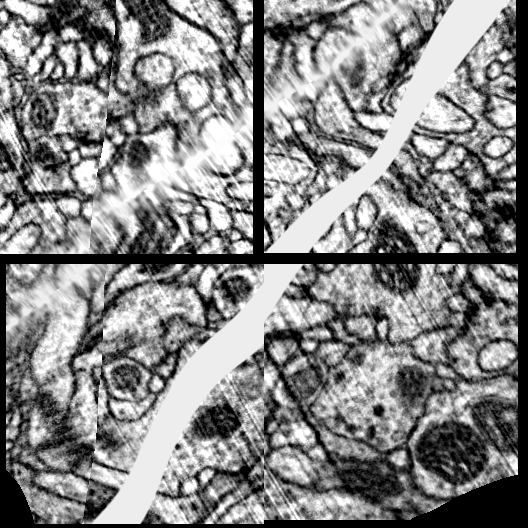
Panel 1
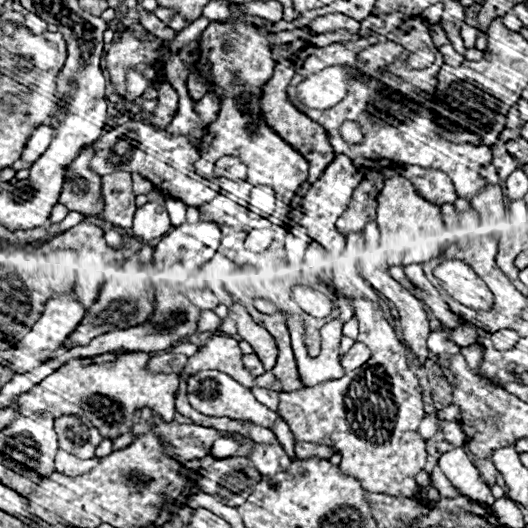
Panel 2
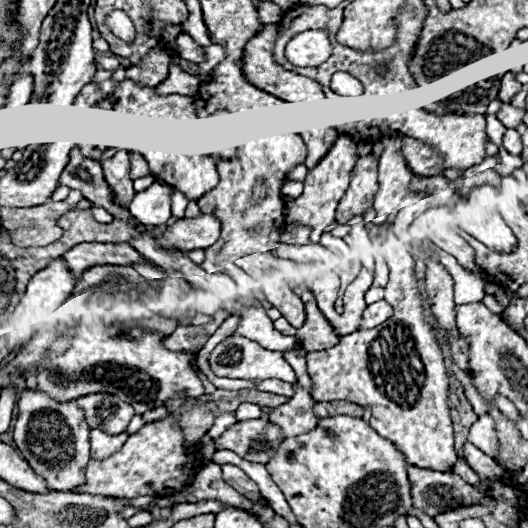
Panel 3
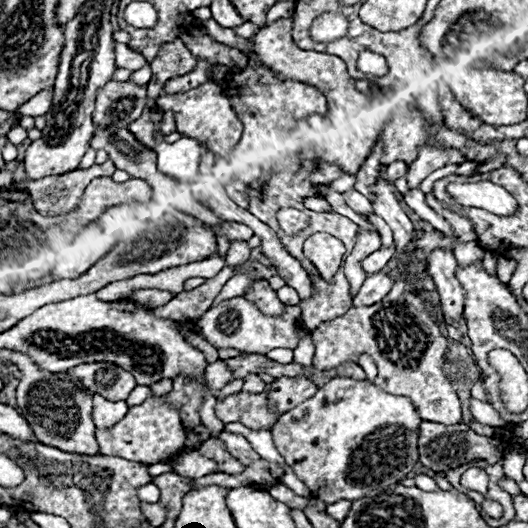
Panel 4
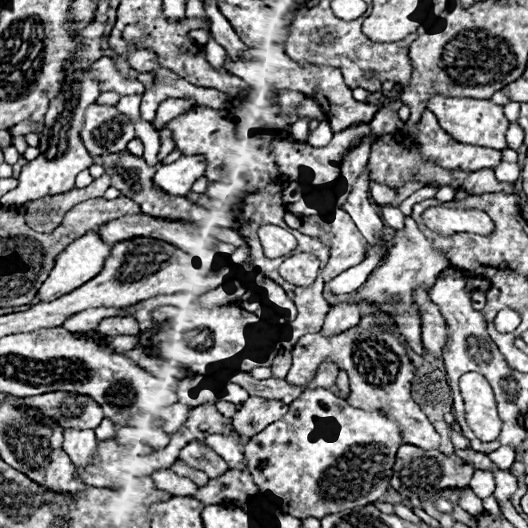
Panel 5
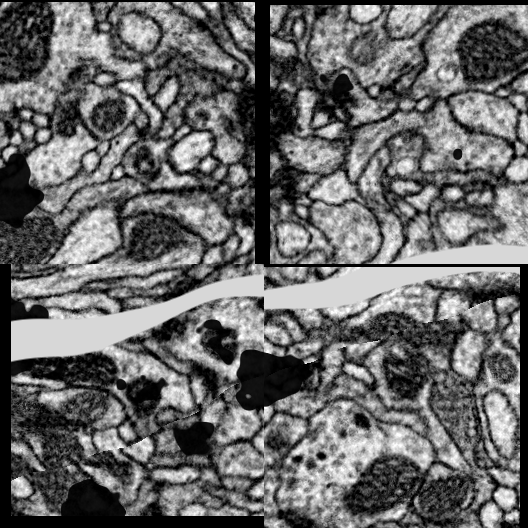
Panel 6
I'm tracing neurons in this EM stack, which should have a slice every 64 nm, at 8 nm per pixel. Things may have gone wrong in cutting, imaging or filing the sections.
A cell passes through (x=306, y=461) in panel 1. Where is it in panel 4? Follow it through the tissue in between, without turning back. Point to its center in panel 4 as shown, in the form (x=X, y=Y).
(x=262, y=521)

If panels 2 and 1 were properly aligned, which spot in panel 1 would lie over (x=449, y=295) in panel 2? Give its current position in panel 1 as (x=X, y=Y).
(x=429, y=125)

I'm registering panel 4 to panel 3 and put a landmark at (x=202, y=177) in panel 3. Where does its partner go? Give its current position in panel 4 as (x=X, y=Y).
(x=225, y=131)

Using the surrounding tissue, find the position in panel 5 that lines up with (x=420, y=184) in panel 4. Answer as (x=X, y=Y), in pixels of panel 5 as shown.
(x=400, y=206)

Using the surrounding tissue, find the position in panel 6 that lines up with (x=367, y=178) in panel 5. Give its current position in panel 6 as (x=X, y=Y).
(x=380, y=170)

